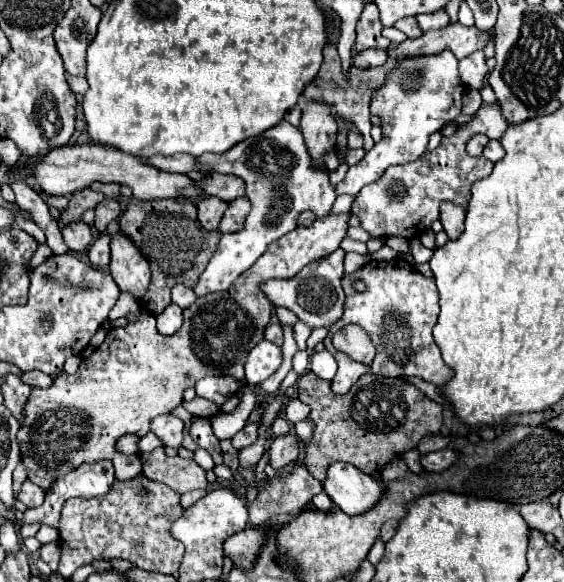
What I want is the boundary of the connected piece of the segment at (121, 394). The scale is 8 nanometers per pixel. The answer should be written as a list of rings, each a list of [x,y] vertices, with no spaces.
[[[327,215],[323,219],[315,219],[309,227],[297,227],[291,233],[283,235],[279,241],[271,243],[267,253],[255,265],[231,285],[225,293],[209,293],[205,297],[199,297],[195,305],[183,311],[183,327],[171,335],[163,337],[155,327],[153,315],[141,315],[137,321],[129,321],[127,327],[111,329],[103,341],[101,347],[95,349],[95,353],[81,361],[79,371],[73,375],[61,373],[55,377],[53,385],[47,389],[33,387],[31,397],[27,399],[27,405],[23,409],[25,419],[21,423],[21,429],[17,433],[19,445],[21,445],[21,461],[27,469],[27,479],[31,479],[41,489],[49,489],[51,483],[67,473],[71,469],[83,465],[83,463],[95,463],[101,459],[111,459],[115,465],[117,477],[137,477],[141,473],[141,461],[139,455],[121,455],[115,451],[115,441],[127,433],[131,435],[147,435],[151,429],[151,421],[159,415],[171,413],[177,405],[183,403],[183,393],[189,387],[195,387],[195,383],[207,375],[231,375],[235,379],[243,379],[243,365],[247,359],[247,353],[255,343],[263,339],[263,331],[271,319],[271,301],[267,301],[267,295],[261,291],[261,285],[269,279],[291,279],[295,277],[303,267],[307,267],[313,261],[323,259],[325,255],[339,249],[339,243],[345,237],[347,231],[347,219],[345,215]]]

